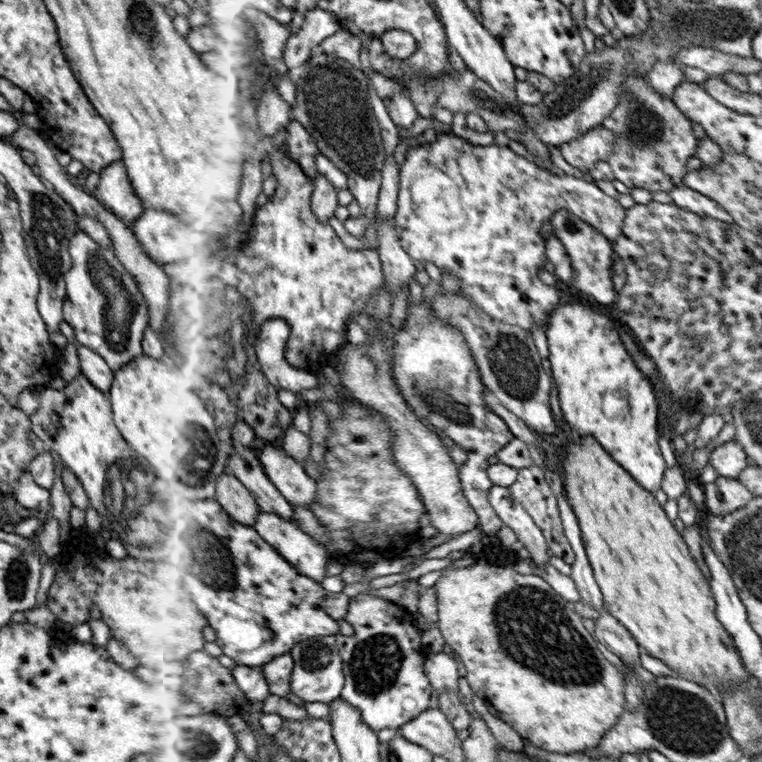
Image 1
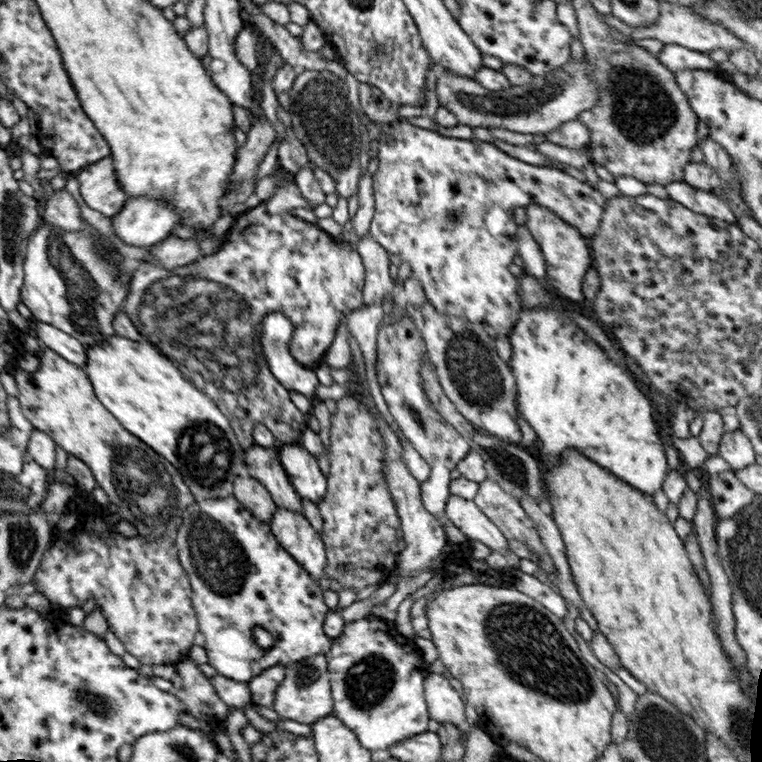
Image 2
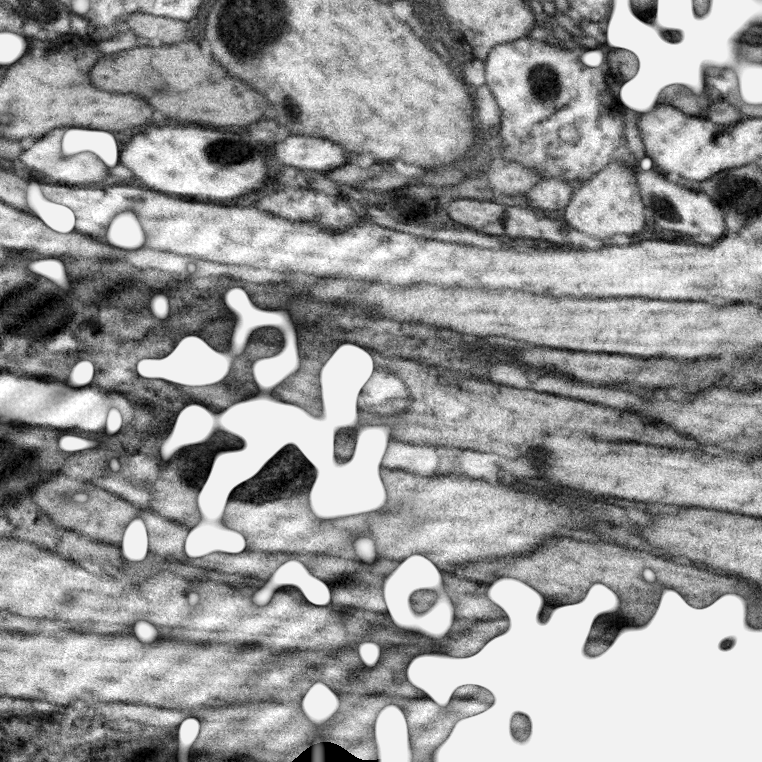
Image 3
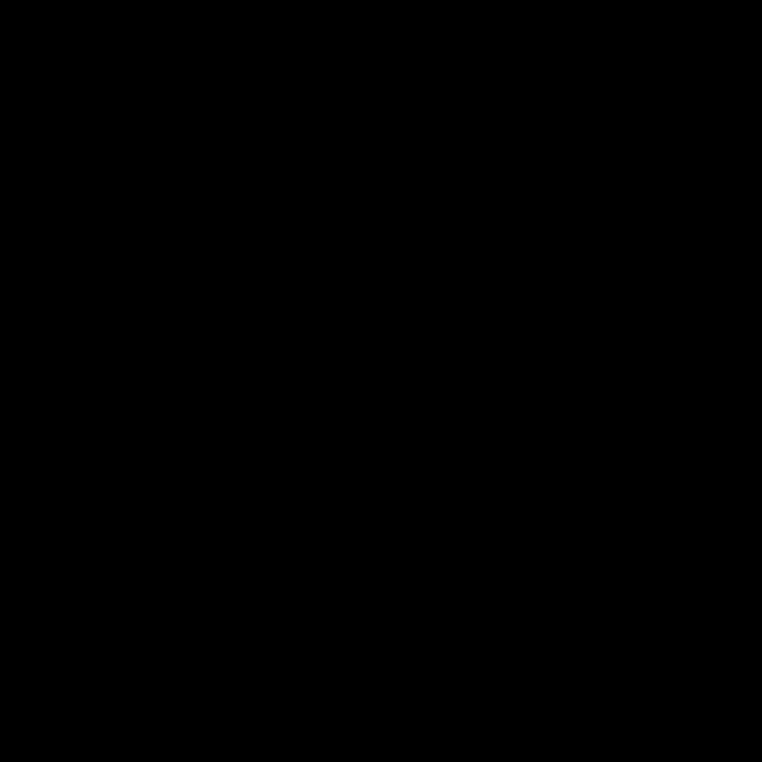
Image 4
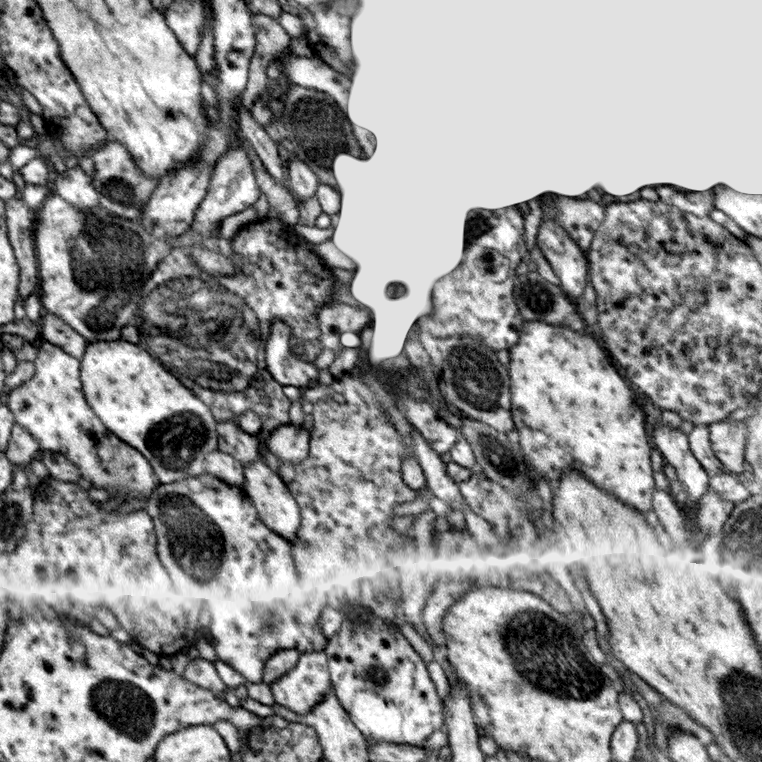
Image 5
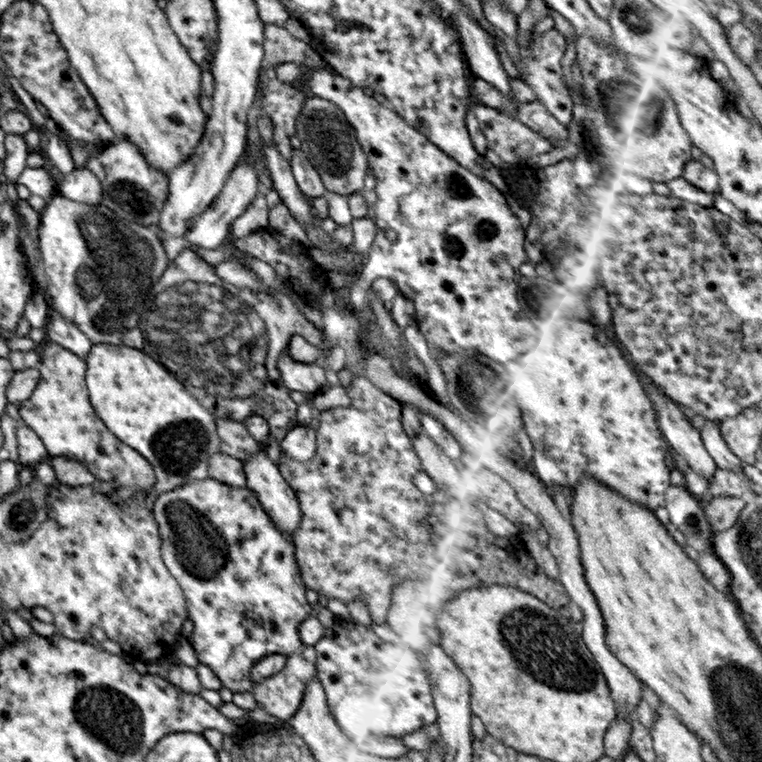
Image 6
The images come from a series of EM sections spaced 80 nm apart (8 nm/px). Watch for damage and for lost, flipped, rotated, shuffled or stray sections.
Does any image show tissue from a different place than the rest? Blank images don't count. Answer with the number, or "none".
3

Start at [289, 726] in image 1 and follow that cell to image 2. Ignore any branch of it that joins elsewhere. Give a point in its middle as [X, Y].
[281, 759]

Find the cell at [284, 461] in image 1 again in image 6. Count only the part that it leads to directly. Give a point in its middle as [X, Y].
[300, 443]

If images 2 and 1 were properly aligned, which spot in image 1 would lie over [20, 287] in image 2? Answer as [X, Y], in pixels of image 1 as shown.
[59, 299]

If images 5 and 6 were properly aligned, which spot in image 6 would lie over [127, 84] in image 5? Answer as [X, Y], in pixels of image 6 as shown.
[134, 90]

